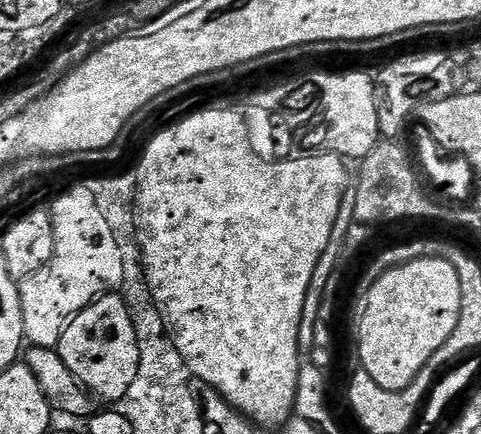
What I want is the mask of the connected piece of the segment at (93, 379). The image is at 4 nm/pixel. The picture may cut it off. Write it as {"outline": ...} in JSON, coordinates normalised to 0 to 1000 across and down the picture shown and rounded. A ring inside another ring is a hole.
{"outline":[[[227,677],[177,705],[143,742],[121,809],[129,834],[137,834],[193,915],[249,926],[287,862],[287,788],[293,779],[293,767],[279,760],[264,689],[249,677]]]}

